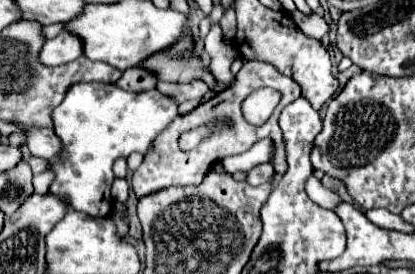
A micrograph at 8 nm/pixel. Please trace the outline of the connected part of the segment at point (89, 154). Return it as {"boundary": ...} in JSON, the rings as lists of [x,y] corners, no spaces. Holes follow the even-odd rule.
{"boundary":[[[75,83],[63,103],[53,111],[55,133],[63,141],[65,159],[63,163],[51,165],[55,171],[55,183],[49,191],[67,195],[71,209],[83,211],[87,215],[109,215],[113,207],[111,183],[113,183],[113,163],[119,157],[129,157],[131,153],[145,155],[155,137],[167,129],[175,117],[177,101],[159,93],[157,89],[129,93],[111,83]],[[99,87],[103,93],[99,95]]]}

